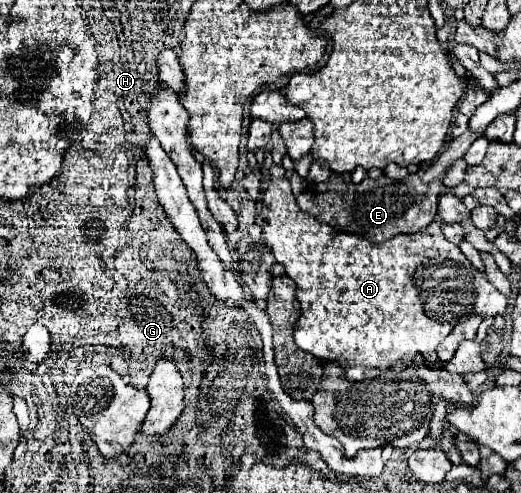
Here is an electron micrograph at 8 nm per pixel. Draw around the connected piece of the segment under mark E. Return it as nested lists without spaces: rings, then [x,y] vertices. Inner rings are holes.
[[[468,129],[458,139],[454,139],[432,165],[428,165],[426,169],[420,169],[414,175],[408,175],[402,181],[396,181],[396,179],[382,175],[378,179],[366,177],[362,183],[356,185],[356,183],[352,183],[348,173],[346,175],[332,173],[326,183],[320,183],[320,185],[306,189],[304,193],[300,193],[296,197],[296,201],[304,211],[314,215],[316,219],[322,219],[324,223],[338,227],[346,233],[360,235],[372,243],[382,243],[398,233],[416,233],[436,219],[438,195],[444,189],[442,177],[446,173],[446,167],[452,161],[464,157],[466,149],[478,137],[482,137],[482,133]]]

